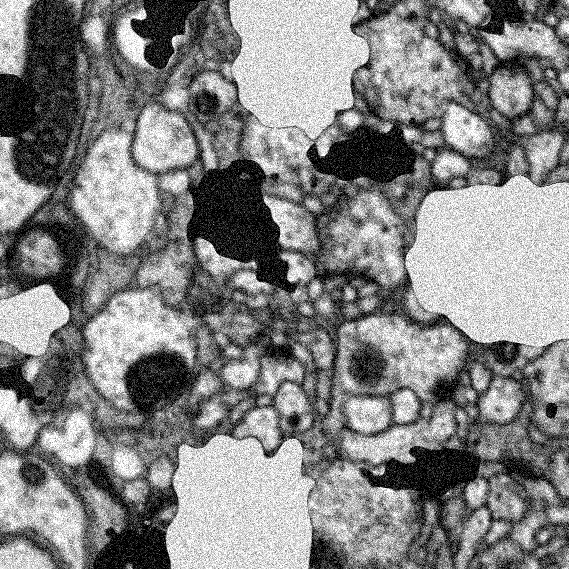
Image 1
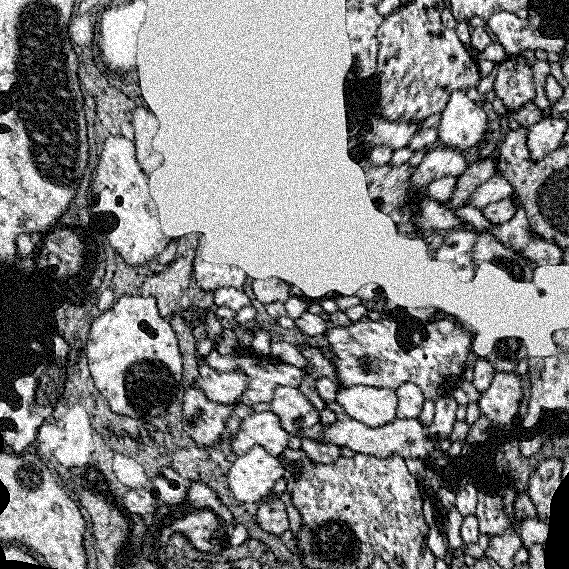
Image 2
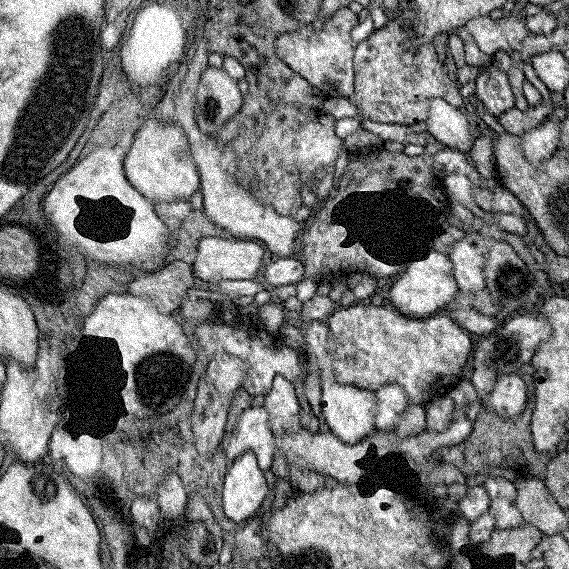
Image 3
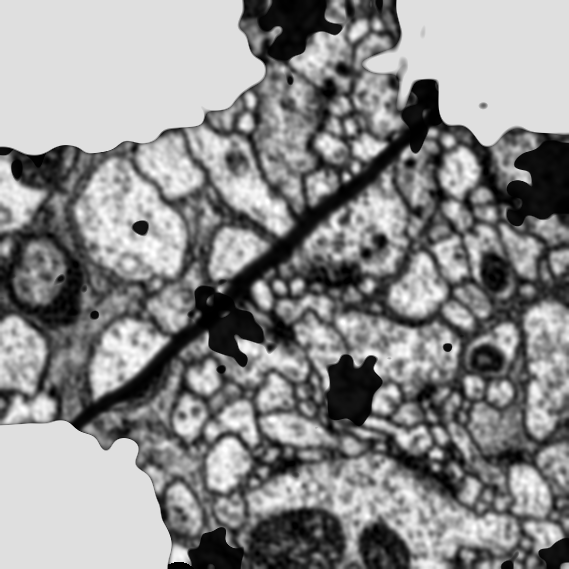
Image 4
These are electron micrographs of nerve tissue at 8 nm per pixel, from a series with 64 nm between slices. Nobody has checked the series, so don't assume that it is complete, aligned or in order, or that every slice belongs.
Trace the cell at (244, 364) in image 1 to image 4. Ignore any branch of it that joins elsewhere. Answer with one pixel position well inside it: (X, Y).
(205, 378)

